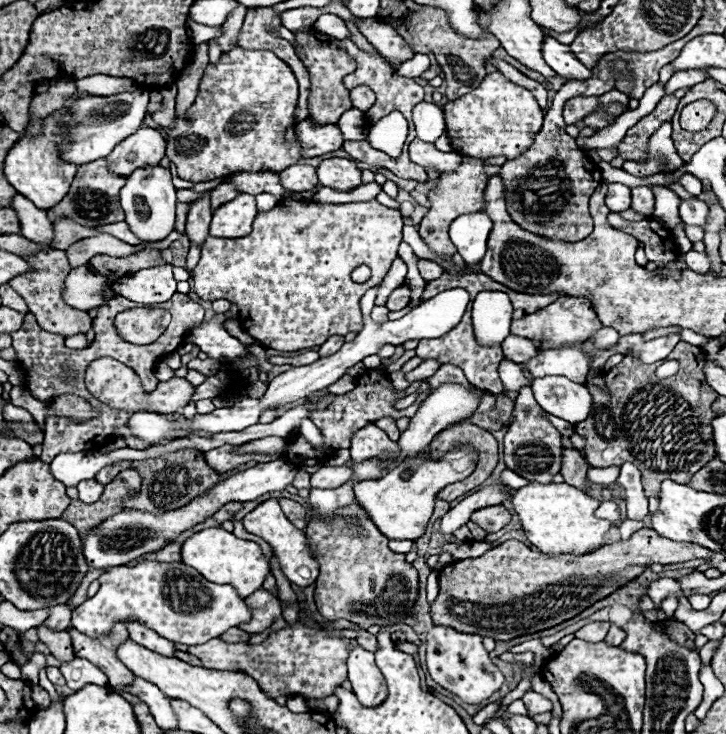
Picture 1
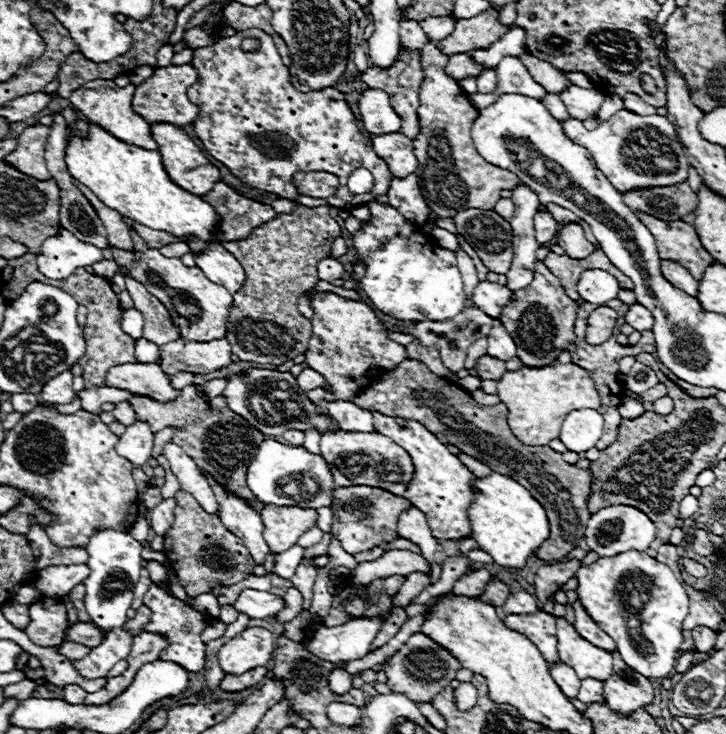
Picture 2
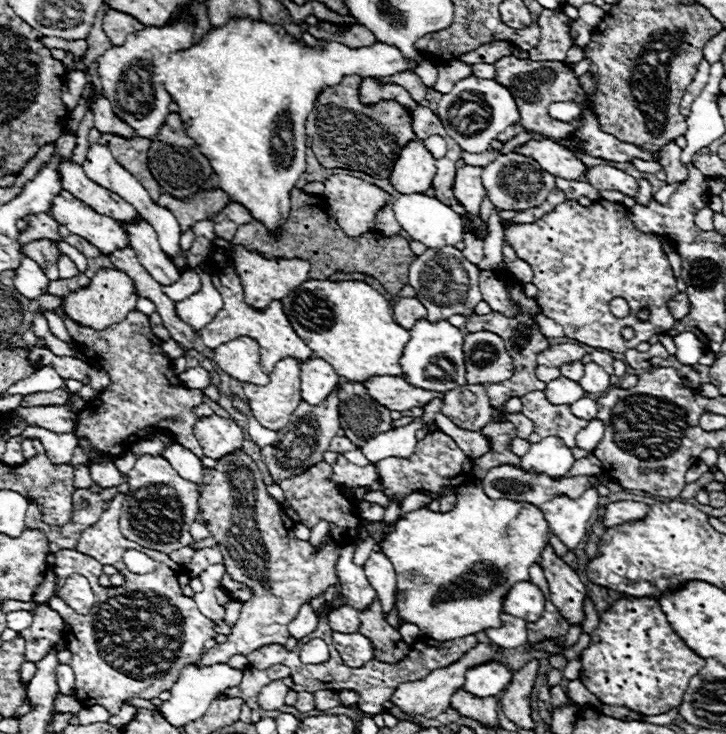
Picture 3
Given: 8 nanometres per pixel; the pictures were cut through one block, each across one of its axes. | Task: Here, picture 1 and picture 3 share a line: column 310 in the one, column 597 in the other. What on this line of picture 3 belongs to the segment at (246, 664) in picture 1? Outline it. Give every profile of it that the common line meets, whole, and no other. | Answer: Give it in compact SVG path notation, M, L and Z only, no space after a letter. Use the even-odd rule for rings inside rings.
M622 598L612 604L610 610L606 610L600 616L598 628L590 634L592 642L590 646L580 654L582 672L580 680L584 686L602 702L610 706L624 706L628 710L634 710L644 716L664 714L672 708L678 708L682 702L682 696L688 688L690 678L698 674L698 670L704 666L704 658L700 658L694 650L690 650L678 634L672 630L668 618L664 616L660 604L652 598Z

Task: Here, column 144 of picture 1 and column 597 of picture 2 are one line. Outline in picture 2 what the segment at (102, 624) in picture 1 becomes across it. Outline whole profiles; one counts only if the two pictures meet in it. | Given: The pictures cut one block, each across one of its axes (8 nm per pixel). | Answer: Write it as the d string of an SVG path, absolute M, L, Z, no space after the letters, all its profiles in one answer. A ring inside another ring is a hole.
M628 550L616 554L612 558L600 558L590 566L582 566L576 572L578 580L578 600L588 612L588 616L614 638L622 660L646 678L666 678L676 666L676 658L680 652L682 636L682 620L688 614L688 596L684 584L676 578L676 574L662 562L654 560L646 552ZM646 582L648 602L638 610L638 584ZM640 618L640 628L638 628ZM632 636L644 638L652 652L646 654L636 646Z

